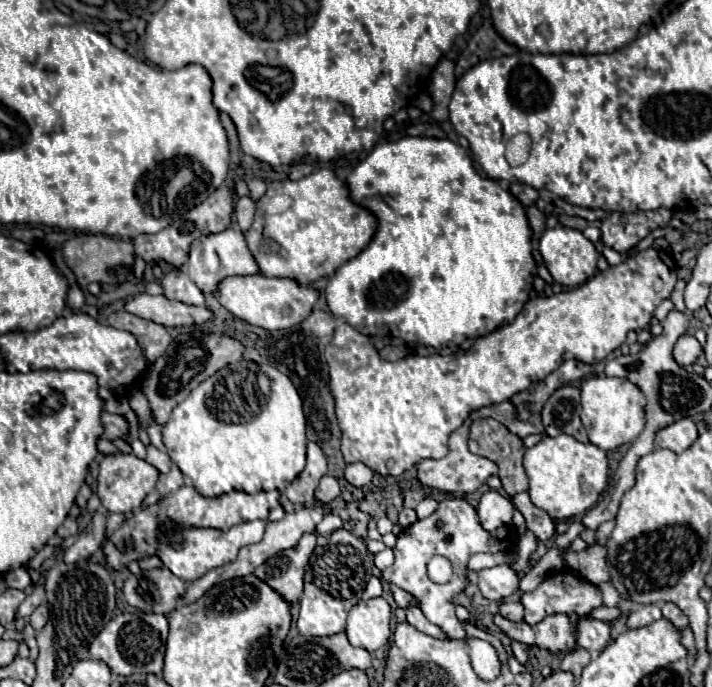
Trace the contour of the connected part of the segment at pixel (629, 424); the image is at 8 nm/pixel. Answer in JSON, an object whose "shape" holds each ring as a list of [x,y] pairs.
{"shape":[[[590,376],[582,382],[582,424],[588,432],[588,438],[594,446],[602,450],[614,450],[626,442],[632,442],[644,428],[644,406],[646,398],[626,378],[608,378],[608,376]]]}

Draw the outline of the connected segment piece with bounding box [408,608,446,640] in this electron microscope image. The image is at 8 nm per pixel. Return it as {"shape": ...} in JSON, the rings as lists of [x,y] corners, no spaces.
{"shape":[[[412,608],[412,610],[408,610],[408,622],[414,626],[414,628],[418,628],[420,632],[424,632],[424,634],[428,634],[428,636],[434,636],[434,638],[446,638],[446,634],[440,630],[440,628],[436,628],[434,624],[430,624],[428,620],[426,620],[426,616],[422,614],[422,610],[420,608]]]}

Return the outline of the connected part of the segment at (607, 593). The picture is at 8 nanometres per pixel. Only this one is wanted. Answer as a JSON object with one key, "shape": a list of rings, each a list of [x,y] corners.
{"shape":[[[602,582],[600,590],[602,590],[602,600],[604,600],[606,606],[616,606],[618,604],[620,594],[614,590],[614,586],[610,582]]]}

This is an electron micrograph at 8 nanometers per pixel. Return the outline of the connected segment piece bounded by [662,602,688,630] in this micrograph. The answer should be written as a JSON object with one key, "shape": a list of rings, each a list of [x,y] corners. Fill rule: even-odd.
{"shape":[[[672,602],[662,604],[662,614],[680,630],[684,630],[688,626],[688,618],[682,614],[682,610],[678,610],[678,606],[674,606]]]}

